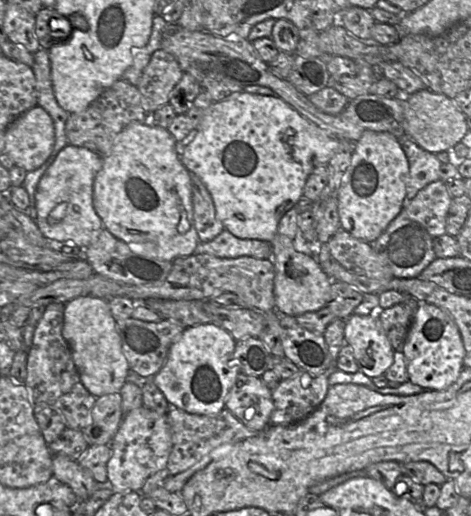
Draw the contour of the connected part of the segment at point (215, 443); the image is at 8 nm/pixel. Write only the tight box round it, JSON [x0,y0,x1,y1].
[140,405,263,496]

